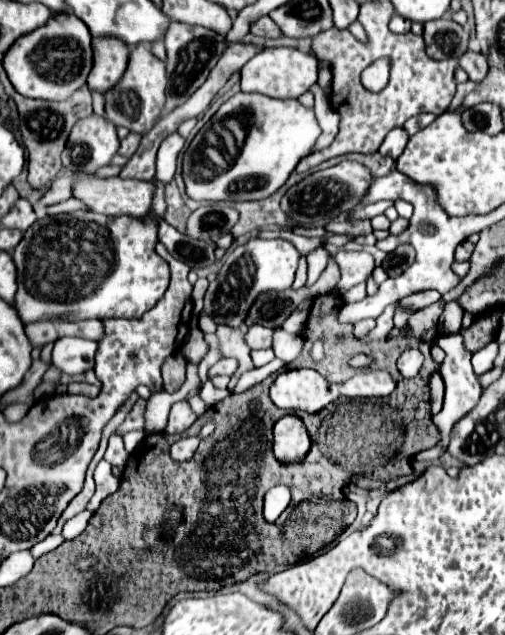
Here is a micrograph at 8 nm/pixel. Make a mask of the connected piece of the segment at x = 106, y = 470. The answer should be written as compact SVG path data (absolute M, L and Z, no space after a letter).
M100 461L96 471L94 471L94 481L96 481L96 493L92 497L92 501L88 503L88 509L90 511L96 511L100 507L100 503L112 495L118 485L120 485L120 479L112 475L112 465L108 461Z

